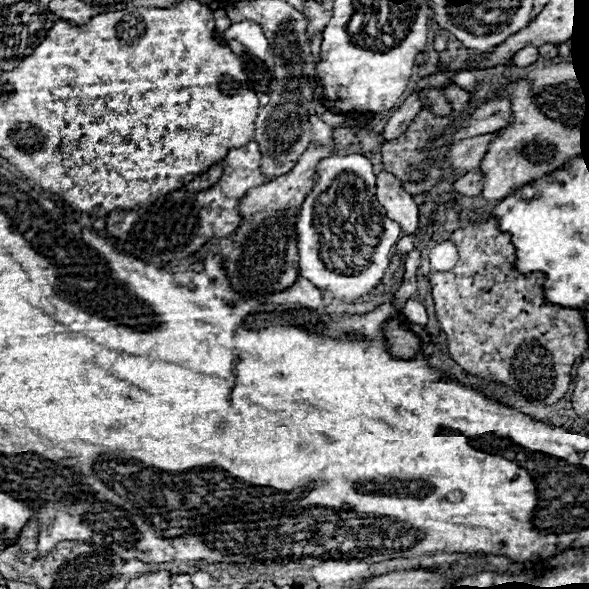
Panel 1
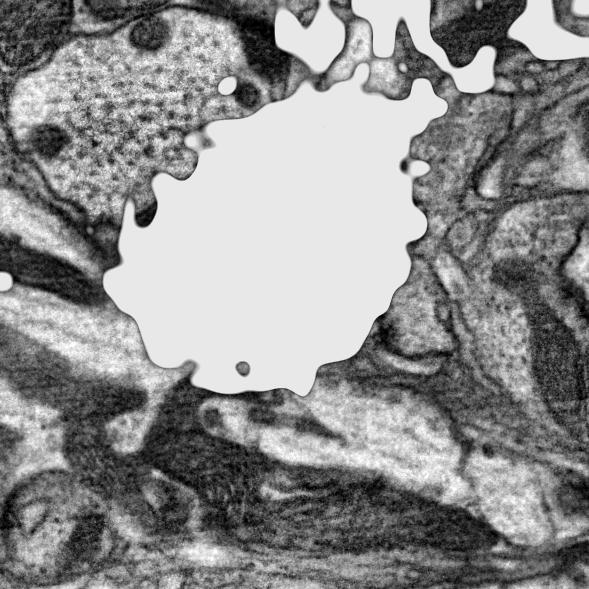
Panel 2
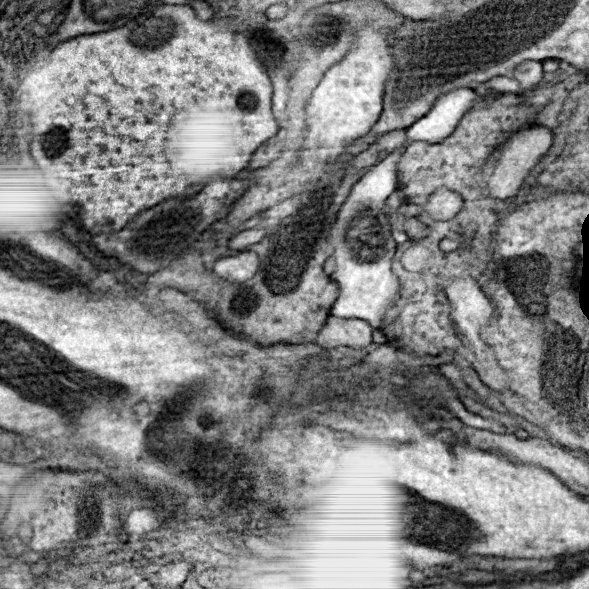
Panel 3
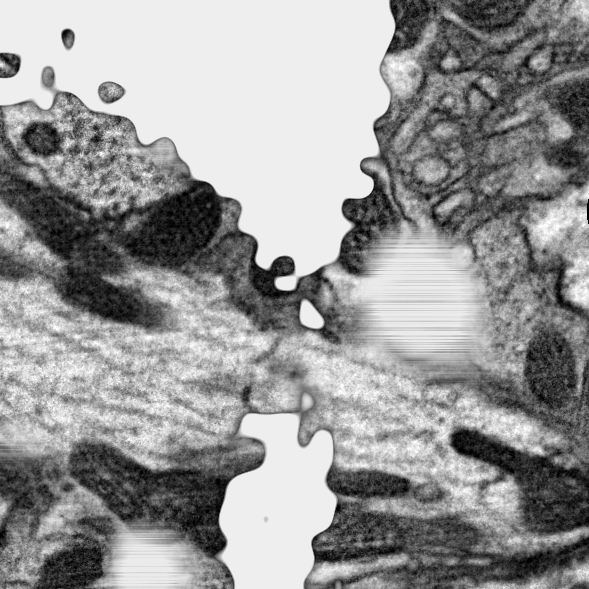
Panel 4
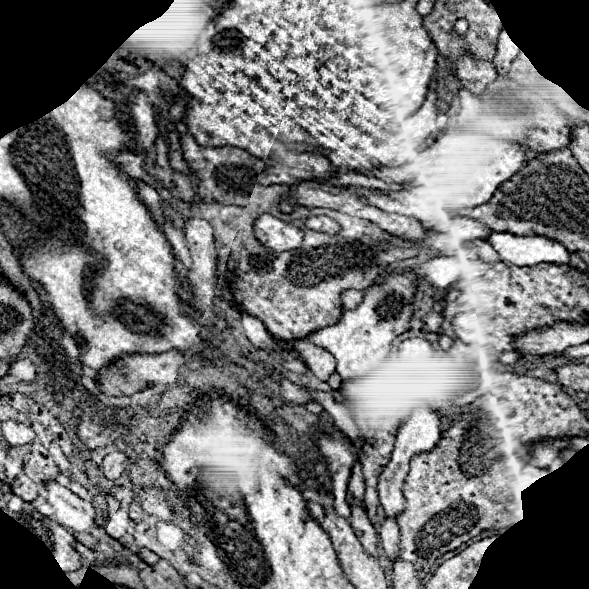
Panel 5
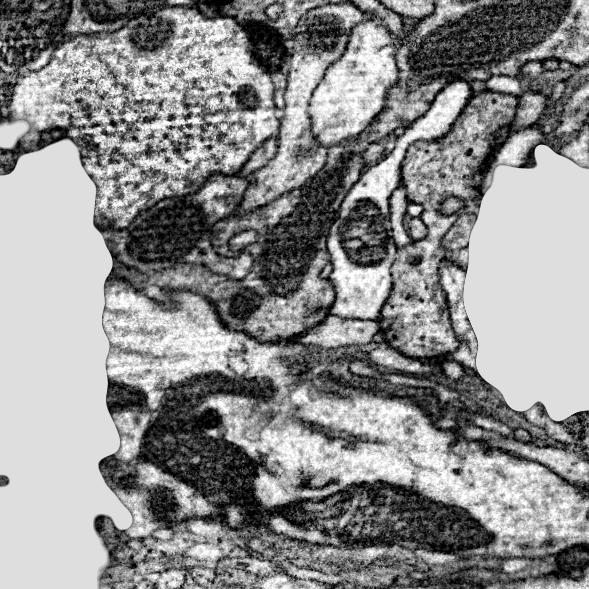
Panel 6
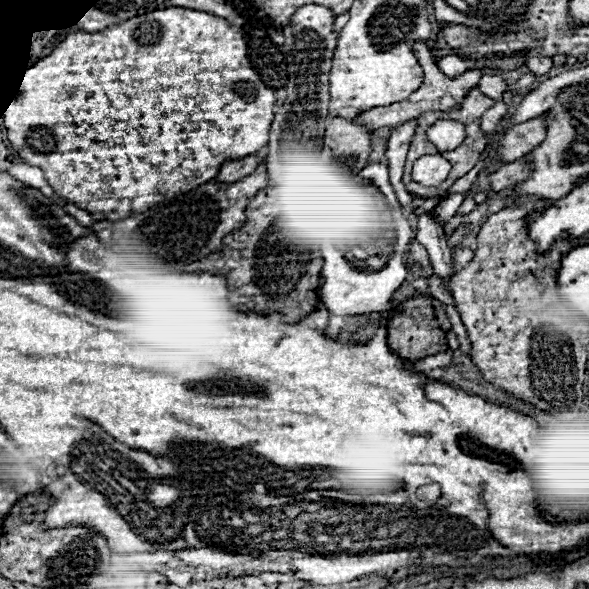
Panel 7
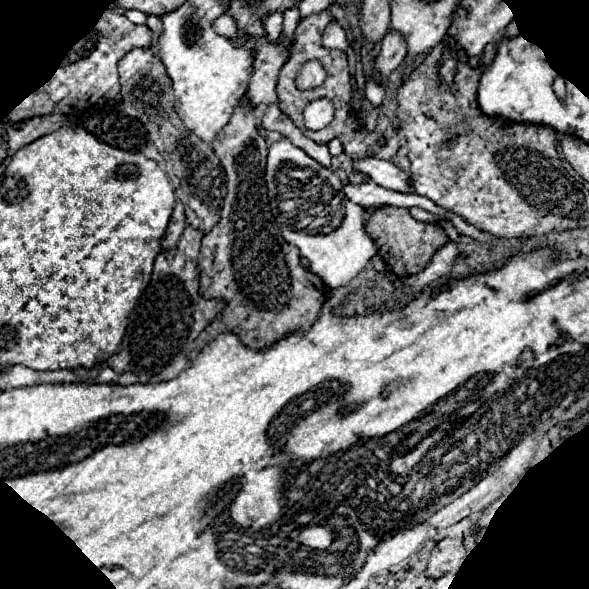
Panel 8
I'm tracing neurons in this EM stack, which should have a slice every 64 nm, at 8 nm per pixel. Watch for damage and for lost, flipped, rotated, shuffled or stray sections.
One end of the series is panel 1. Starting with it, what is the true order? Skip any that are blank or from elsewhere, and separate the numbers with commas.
1, 4, 7, 8, 2, 6, 3, 5

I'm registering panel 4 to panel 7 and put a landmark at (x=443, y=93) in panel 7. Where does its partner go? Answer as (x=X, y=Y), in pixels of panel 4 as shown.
(x=443, y=93)

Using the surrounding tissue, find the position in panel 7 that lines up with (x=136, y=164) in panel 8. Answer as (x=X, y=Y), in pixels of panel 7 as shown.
(x=257, y=93)

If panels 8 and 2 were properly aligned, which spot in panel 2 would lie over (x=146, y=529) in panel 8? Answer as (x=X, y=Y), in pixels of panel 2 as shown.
(x=30, y=379)

